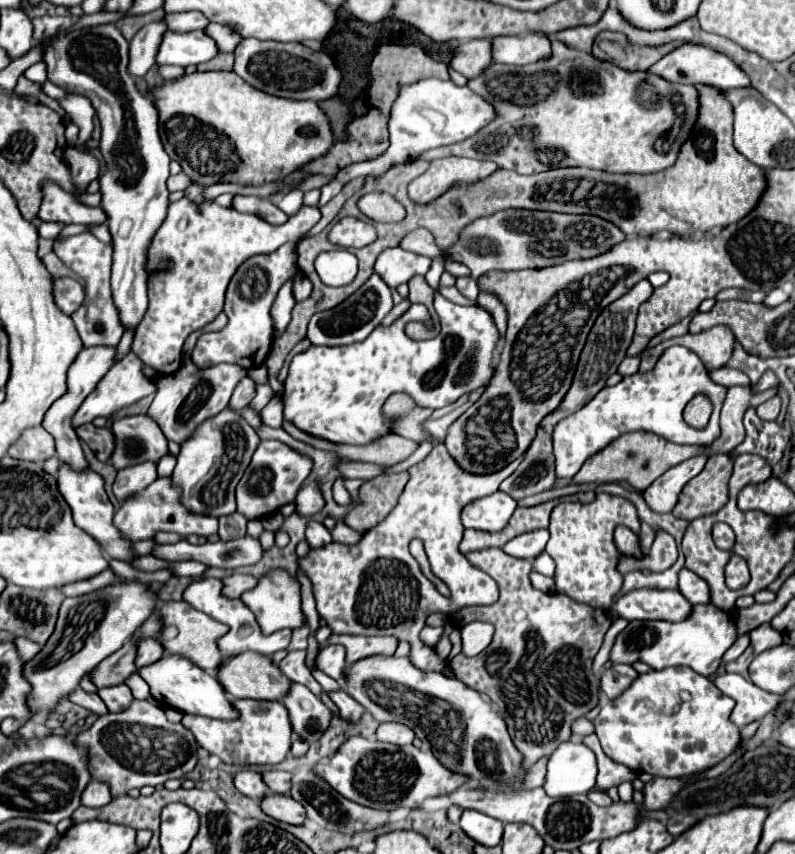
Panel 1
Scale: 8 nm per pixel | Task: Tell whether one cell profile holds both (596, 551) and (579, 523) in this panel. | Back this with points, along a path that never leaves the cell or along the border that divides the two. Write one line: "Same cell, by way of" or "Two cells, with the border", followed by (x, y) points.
Same cell, by way of (589, 538)

